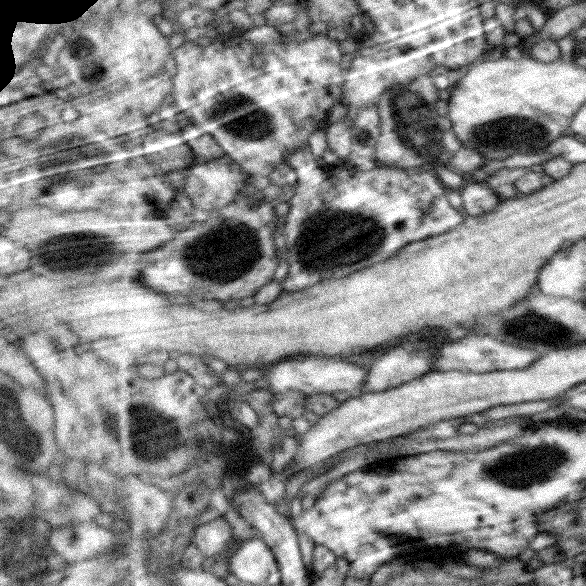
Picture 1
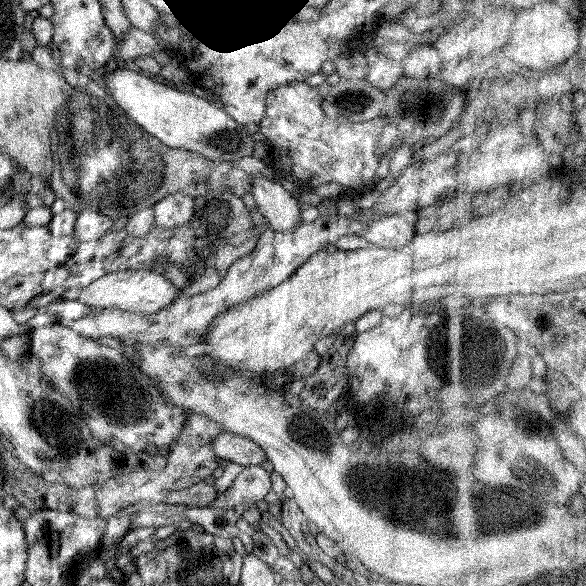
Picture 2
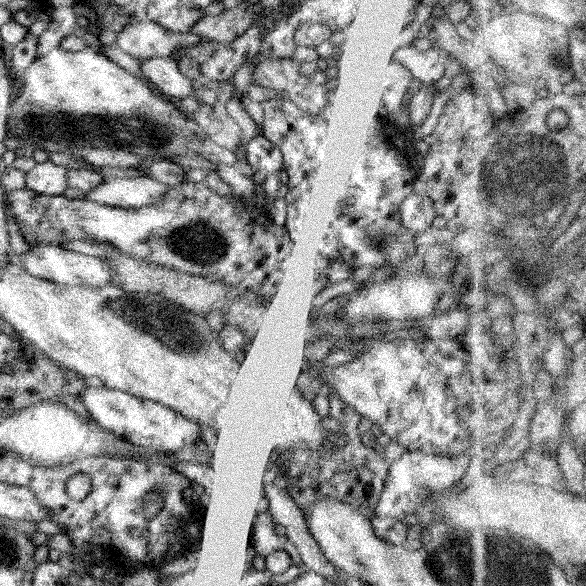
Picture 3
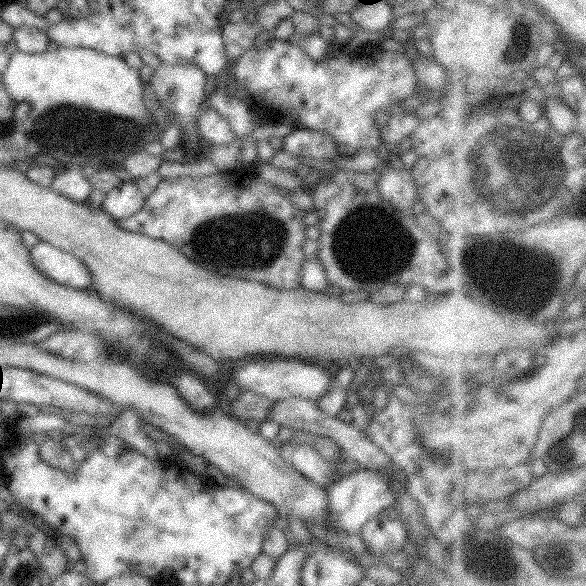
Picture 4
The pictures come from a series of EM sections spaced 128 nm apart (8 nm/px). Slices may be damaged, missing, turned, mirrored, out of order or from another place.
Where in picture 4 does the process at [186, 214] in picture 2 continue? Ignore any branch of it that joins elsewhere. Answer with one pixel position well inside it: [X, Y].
[124, 201]

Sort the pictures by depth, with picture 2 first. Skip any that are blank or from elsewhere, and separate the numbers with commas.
2, 3, 4, 1

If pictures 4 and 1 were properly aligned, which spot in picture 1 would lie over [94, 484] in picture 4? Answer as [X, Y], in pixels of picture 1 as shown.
[514, 481]

